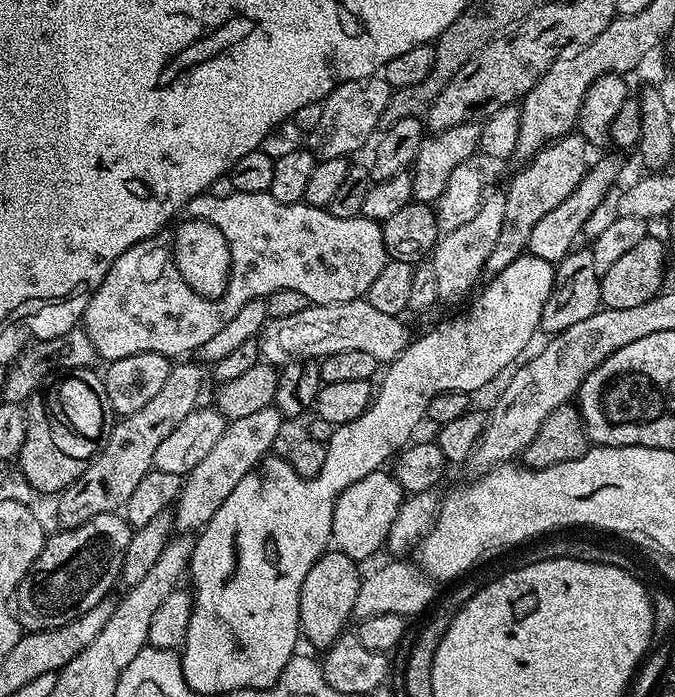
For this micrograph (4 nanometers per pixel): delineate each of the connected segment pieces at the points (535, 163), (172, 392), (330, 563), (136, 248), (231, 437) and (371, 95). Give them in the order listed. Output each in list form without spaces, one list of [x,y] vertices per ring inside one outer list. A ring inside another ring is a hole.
[[[579,134],[551,140],[545,148],[539,148],[536,155],[525,163],[528,165],[509,182],[504,192],[506,214],[502,214],[502,230],[498,233],[498,242],[494,242],[494,250],[490,250],[490,258],[486,258],[484,263],[484,272],[489,277],[506,270],[506,266],[510,266],[514,258],[525,255],[535,224],[545,214],[550,214],[554,206],[566,202],[566,198],[574,194],[574,186],[582,182],[590,163],[589,157],[584,157],[584,148],[586,149],[586,141]]]
[[[188,362],[172,364],[165,384],[159,388],[158,394],[154,394],[154,398],[150,398],[150,402],[146,402],[146,406],[142,406],[142,410],[119,417],[111,425],[104,447],[89,460],[84,473],[59,493],[56,520],[61,529],[82,526],[82,522],[90,522],[90,518],[98,514],[119,513],[130,494],[134,494],[138,482],[153,471],[154,450],[158,450],[162,438],[166,438],[166,434],[170,434],[170,430],[174,430],[174,426],[178,426],[178,422],[182,422],[182,418],[186,418],[186,414],[193,412],[201,403],[205,369],[199,363],[184,363]]]
[[[329,550],[310,566],[306,582],[302,582],[300,595],[300,631],[303,639],[309,640],[319,650],[326,650],[337,638],[345,635],[348,620],[353,617],[354,598],[358,598],[358,586],[362,579],[357,561],[346,554]]]
[[[235,192],[230,198],[214,198],[211,194],[196,196],[184,207],[183,215],[204,220],[204,225],[191,228],[184,224],[177,232],[157,232],[130,246],[126,254],[112,263],[106,278],[102,278],[102,286],[84,304],[82,327],[90,342],[94,342],[101,361],[130,358],[143,352],[169,358],[184,358],[187,352],[199,353],[200,347],[210,342],[246,302],[263,300],[274,294],[274,290],[298,290],[298,294],[306,294],[309,304],[337,304],[367,297],[374,278],[382,274],[382,266],[389,261],[386,242],[382,242],[381,221],[362,215],[334,218],[327,208],[315,208],[303,202],[283,204],[268,192]],[[220,236],[228,247],[228,260],[220,256]],[[227,264],[228,273],[224,273],[220,268]]]
[[[275,406],[266,410],[257,410],[255,414],[249,414],[247,418],[227,421],[224,425],[222,438],[194,470],[183,477],[180,485],[180,496],[174,505],[174,524],[181,533],[192,534],[201,528],[205,528],[218,514],[218,506],[230,498],[230,490],[246,478],[248,472],[253,471],[272,452],[272,443],[278,435],[278,426],[282,426],[285,417]]]
[[[380,74],[336,85],[336,89],[322,102],[322,118],[318,126],[307,133],[307,147],[321,160],[352,158],[368,139],[371,141],[377,135],[382,110],[386,110],[386,102],[390,102],[393,91]]]

